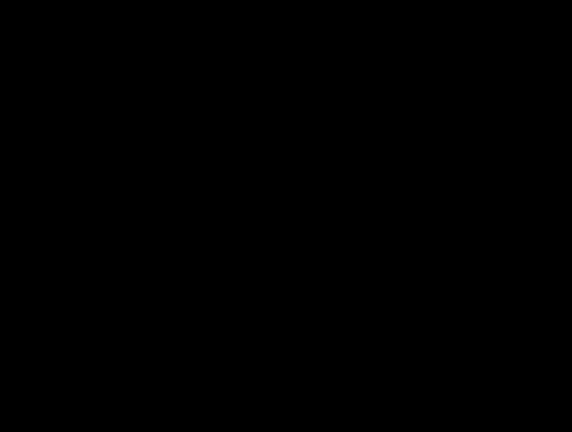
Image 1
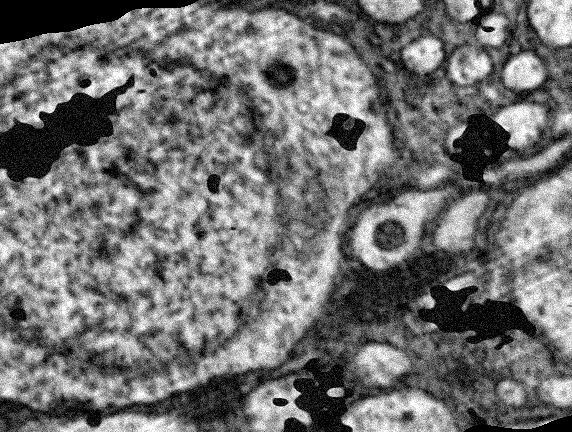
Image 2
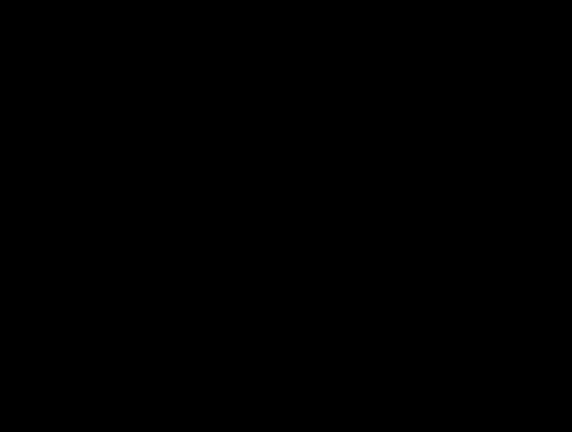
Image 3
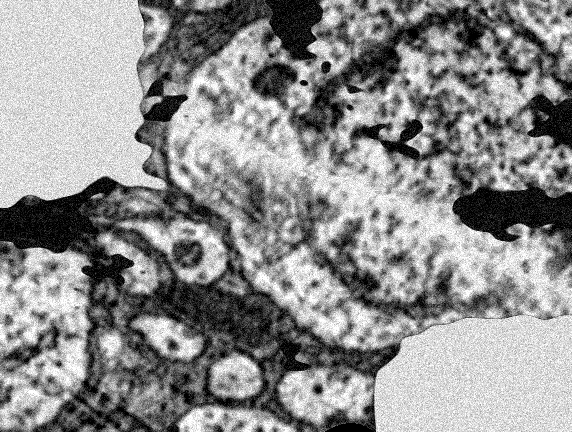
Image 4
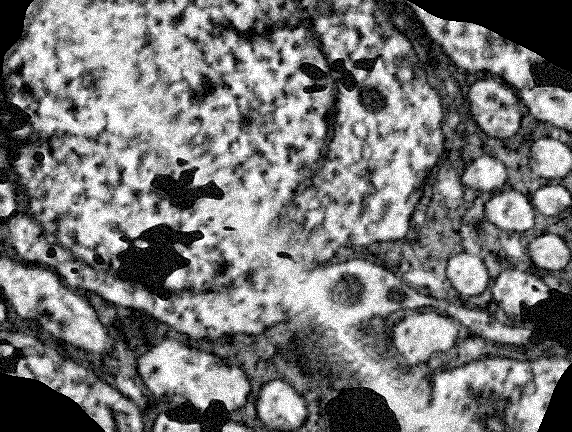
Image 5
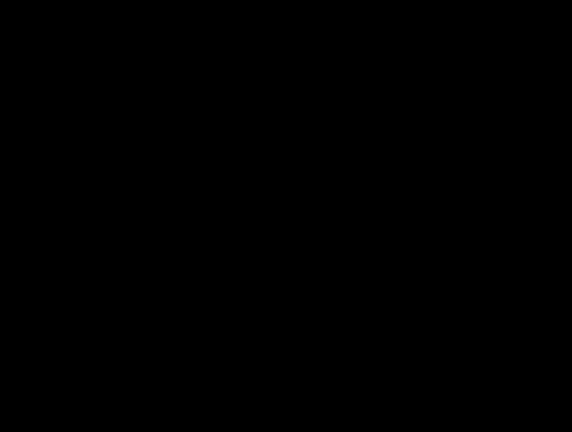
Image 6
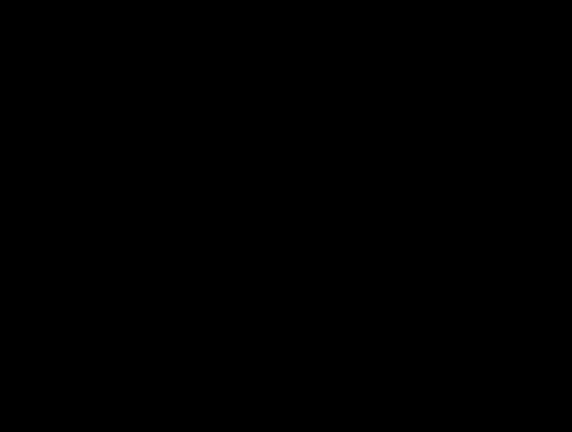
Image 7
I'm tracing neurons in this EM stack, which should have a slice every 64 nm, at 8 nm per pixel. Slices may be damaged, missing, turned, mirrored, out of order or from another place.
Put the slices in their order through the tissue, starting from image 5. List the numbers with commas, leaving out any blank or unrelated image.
5, 2, 4

